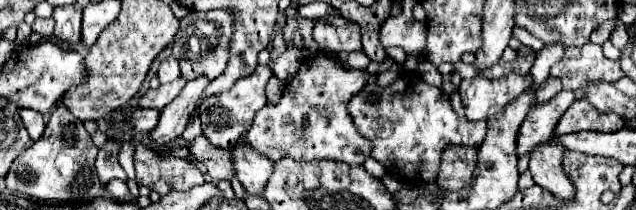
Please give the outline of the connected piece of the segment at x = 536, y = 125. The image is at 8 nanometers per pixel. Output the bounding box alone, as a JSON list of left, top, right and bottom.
[518,91,576,155]

